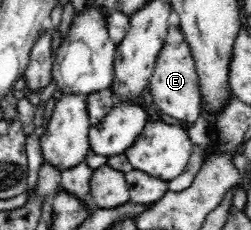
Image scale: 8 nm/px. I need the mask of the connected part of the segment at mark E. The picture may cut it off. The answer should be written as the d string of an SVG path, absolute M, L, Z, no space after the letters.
M168 26L164 47L159 51L155 63L149 92L162 114L194 124L203 111L204 97L200 90L200 76L196 72L196 61L192 52L181 28Z

